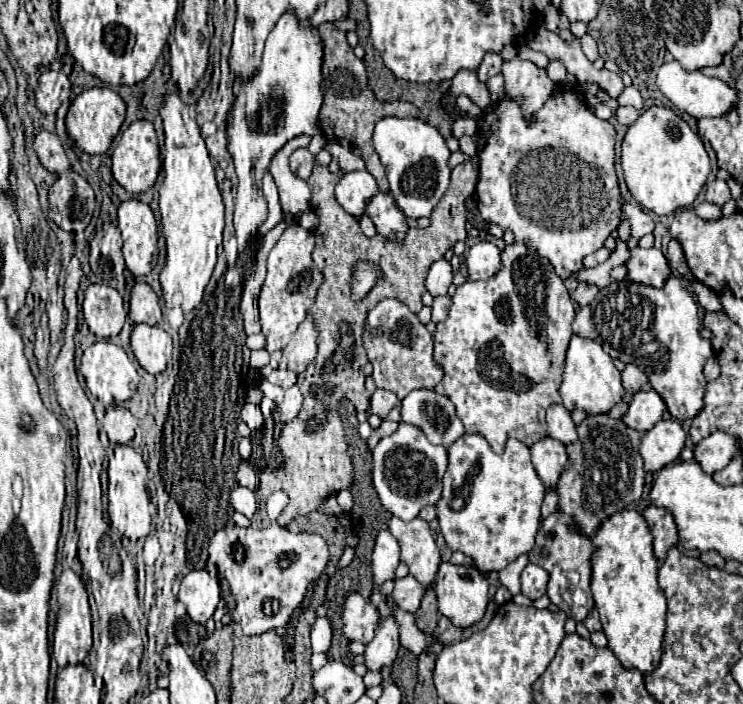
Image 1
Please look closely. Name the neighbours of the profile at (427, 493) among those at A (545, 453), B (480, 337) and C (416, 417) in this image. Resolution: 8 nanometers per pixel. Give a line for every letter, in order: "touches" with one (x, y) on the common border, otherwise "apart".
A: apart
B: apart
C: touches (424, 433)

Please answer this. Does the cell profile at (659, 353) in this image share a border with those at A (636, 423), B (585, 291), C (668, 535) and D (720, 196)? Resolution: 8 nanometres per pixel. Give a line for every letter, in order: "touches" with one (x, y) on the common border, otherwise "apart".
A: touches (660, 398)
B: touches (592, 301)
C: apart
D: apart

